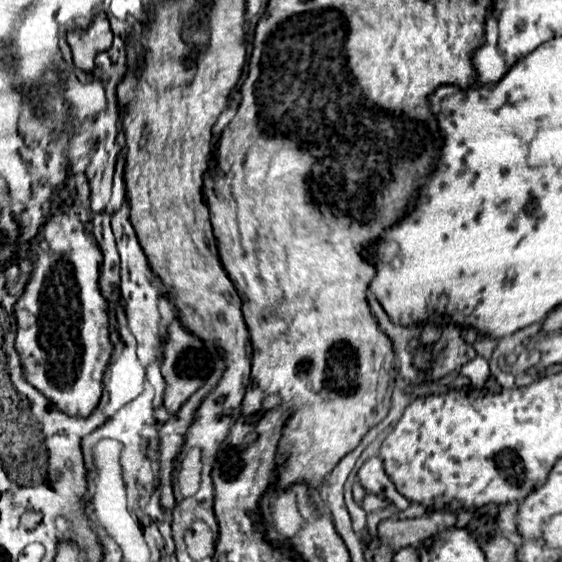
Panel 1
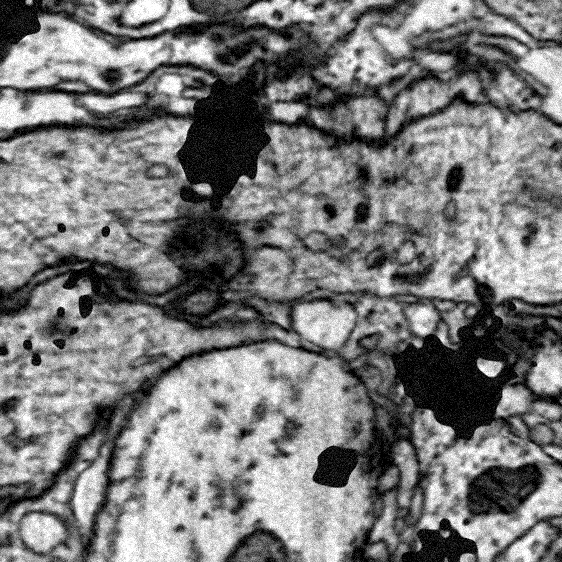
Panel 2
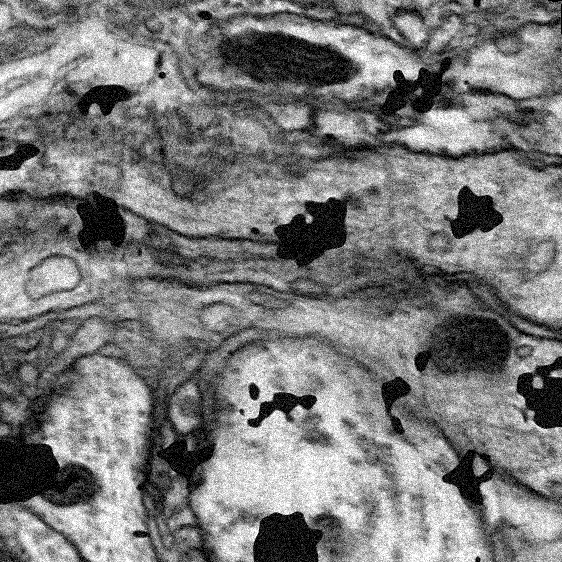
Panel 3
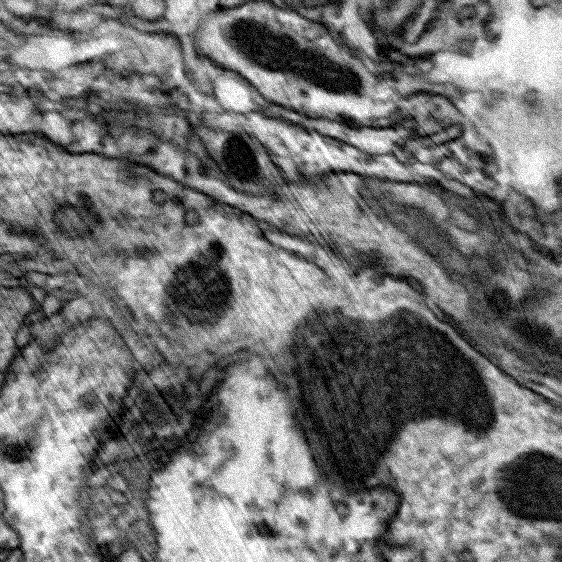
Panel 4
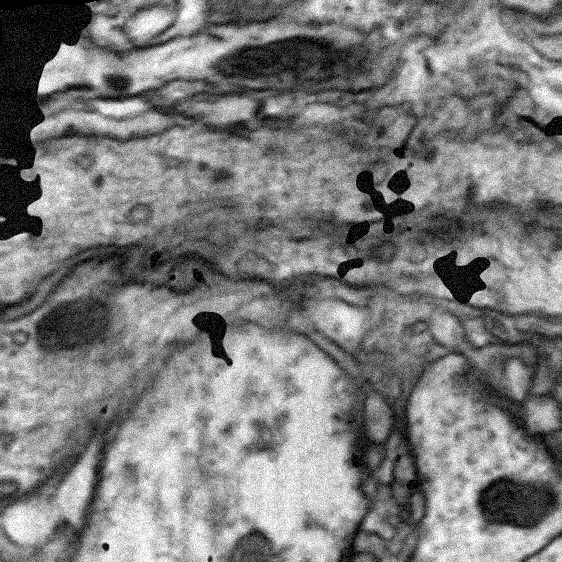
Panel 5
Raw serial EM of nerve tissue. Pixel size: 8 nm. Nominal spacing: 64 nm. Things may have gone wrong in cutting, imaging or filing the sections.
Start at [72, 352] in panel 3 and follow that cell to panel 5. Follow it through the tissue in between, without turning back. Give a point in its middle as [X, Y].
[447, 330]

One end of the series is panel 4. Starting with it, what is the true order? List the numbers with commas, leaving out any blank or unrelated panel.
4, 1, 3, 5, 2

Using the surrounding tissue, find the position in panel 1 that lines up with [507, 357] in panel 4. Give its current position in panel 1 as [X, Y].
[240, 18]

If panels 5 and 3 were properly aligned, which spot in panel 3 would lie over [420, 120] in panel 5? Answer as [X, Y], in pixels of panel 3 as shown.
[155, 119]

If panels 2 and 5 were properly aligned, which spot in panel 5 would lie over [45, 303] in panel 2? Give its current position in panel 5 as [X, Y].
[48, 299]

